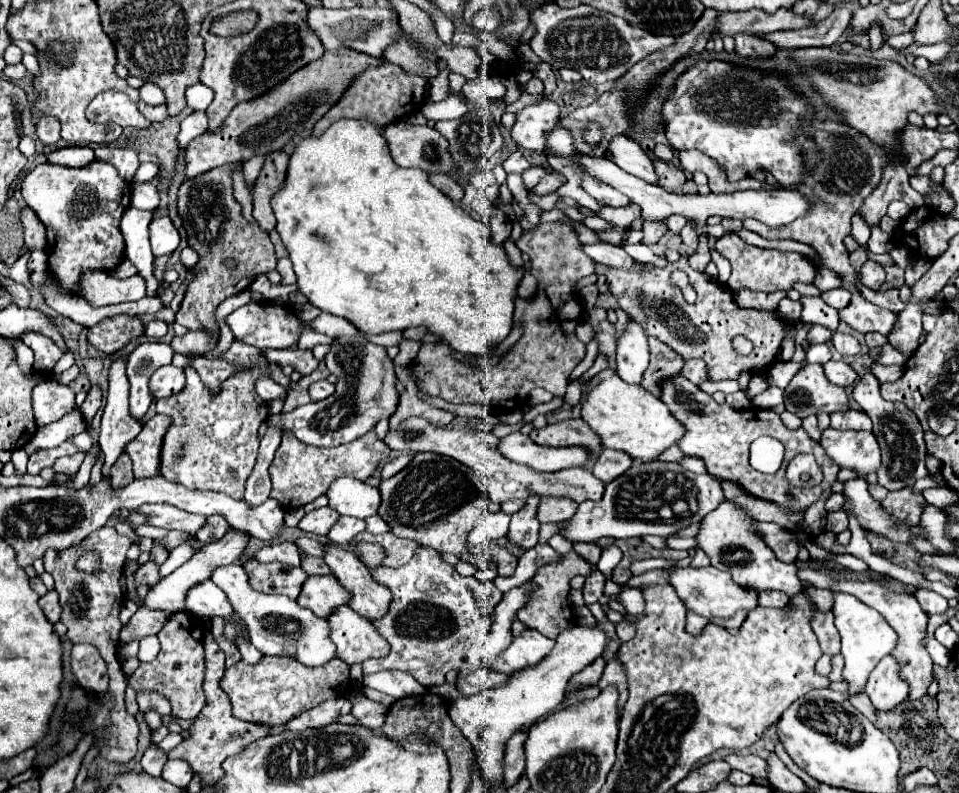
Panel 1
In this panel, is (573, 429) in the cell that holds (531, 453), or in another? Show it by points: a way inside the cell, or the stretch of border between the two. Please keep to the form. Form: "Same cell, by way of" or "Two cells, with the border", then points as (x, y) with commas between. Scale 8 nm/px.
Two cells, with the border (530, 435), (530, 438), (540, 446), (547, 446), (550, 448), (579, 446), (585, 448), (590, 453), (591, 462)

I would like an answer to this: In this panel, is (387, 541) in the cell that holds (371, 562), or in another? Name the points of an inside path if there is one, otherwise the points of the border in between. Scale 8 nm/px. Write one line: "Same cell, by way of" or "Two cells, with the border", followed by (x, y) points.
Two cells, with the border (352, 549), (353, 547), (358, 547), (362, 542), (369, 542), (370, 544), (379, 544), (384, 549), (385, 552), (385, 556), (382, 560), (382, 565)

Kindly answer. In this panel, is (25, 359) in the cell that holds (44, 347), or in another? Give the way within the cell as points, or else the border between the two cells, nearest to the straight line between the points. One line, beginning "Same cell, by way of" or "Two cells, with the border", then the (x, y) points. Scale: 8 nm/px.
Two cells, with the border (19, 338), (25, 344), (25, 347), (30, 348), (30, 350), (33, 352), (35, 362), (34, 368)

